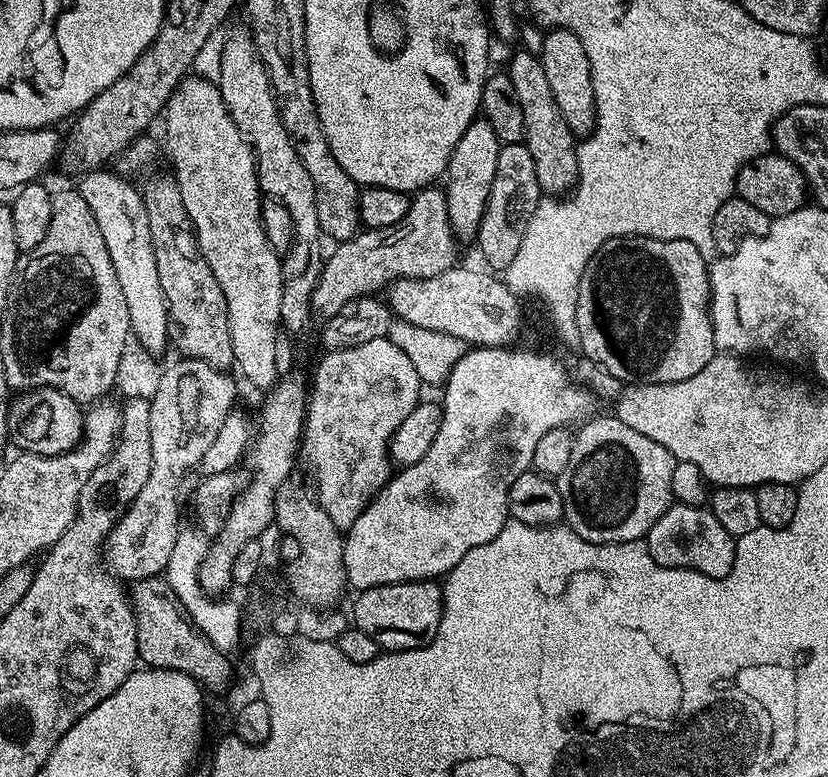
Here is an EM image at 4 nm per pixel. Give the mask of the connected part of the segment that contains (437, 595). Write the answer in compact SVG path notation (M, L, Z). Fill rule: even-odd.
M436 580L374 586L357 591L355 595L356 601L350 611L351 623L370 634L381 650L390 652L405 652L429 644L438 630L444 609L444 593Z

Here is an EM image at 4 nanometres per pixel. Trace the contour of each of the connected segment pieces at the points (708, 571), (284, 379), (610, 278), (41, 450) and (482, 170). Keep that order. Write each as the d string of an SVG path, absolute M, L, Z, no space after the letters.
M673 503L664 511L662 518L654 522L654 526L648 531L646 543L650 558L654 558L658 566L689 568L715 580L723 580L730 574L736 557L735 539L722 527L722 522L714 518L711 510L704 506Z
M289 374L279 377L271 388L267 389L264 405L260 408L260 425L259 422L254 428L254 439L246 453L247 471L250 473L248 485L244 487L243 492L236 497L232 503L230 514L222 526L219 537L211 541L208 552L203 560L198 564L198 579L201 588L208 594L224 594L228 587L233 587L231 566L234 564L234 558L238 557L238 552L242 546L251 540L263 537L263 532L273 527L276 515L274 514L274 498L276 492L283 484L289 483L292 467L298 464L298 453L302 448L302 431L304 429L304 418L306 415L306 380L297 374Z
M620 236L617 240L607 240L596 251L594 258L590 258L578 286L576 321L580 335L579 351L585 352L602 371L609 372L616 380L621 380L621 385L624 386L630 384L673 384L682 382L686 378L694 378L694 374L698 374L698 370L702 370L702 366L706 366L706 362L710 362L718 352L710 317L709 271L709 265L702 258L702 254L698 254L698 250L694 246L690 246L690 242L655 240L649 236Z
M40 388L40 389L29 389L24 393L21 393L20 396L16 399L16 397L9 403L8 405L8 432L9 432L9 439L11 443L14 445L15 443L19 448L19 451L26 453L27 455L34 455L34 456L60 456L62 453L69 452L71 449L77 447L80 444L80 440L84 434L84 415L83 411L80 409L79 403L70 398L64 392L61 392L60 389L57 388Z
M477 118L466 126L466 134L458 138L458 146L454 146L454 154L450 154L450 162L446 173L448 185L442 191L446 198L446 210L450 218L452 233L457 241L475 241L476 232L480 229L482 214L486 210L486 202L490 198L490 186L494 182L494 166L498 162L501 150L500 139L490 130L490 122Z

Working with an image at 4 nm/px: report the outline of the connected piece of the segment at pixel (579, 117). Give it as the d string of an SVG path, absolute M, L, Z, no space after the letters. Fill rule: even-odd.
M553 28L543 34L544 41L541 42L540 48L538 47L538 55L542 70L546 70L546 79L550 91L554 94L558 114L566 118L566 126L573 134L591 133L596 127L596 103L586 50L582 50L582 42L578 42L578 38L565 28Z

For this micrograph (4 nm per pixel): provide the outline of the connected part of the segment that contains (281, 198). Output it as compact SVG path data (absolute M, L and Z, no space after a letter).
M247 31L236 32L227 37L225 49L222 50L221 78L218 83L224 105L228 107L234 126L252 147L256 155L256 177L260 183L261 193L267 199L277 200L290 212L290 222L294 224L292 244L283 253L280 269L282 270L282 310L280 323L283 331L289 334L304 332L308 323L314 320L312 295L324 268L325 257L320 256L322 233L318 222L318 206L314 202L314 182L302 166L302 158L282 126L280 111L276 105L276 96L272 93L272 83L264 63L256 54L251 35Z

